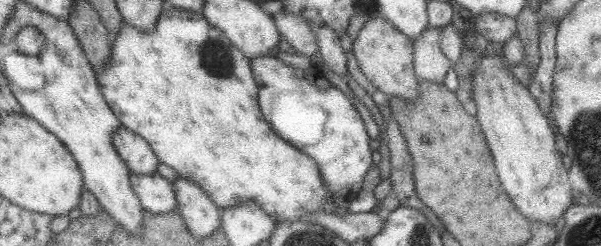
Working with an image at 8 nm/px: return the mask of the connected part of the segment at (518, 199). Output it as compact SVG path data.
M487 54L477 64L471 98L475 101L477 121L487 137L507 195L529 219L560 225L563 214L576 200L568 171L563 165L562 153L555 144L554 129L537 100L531 96L528 86L511 74L503 58Z

